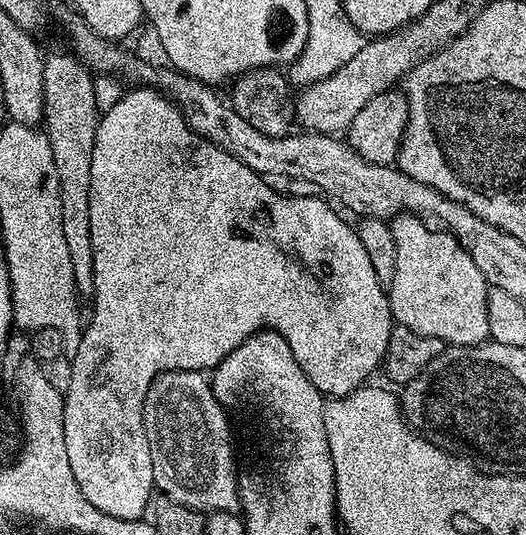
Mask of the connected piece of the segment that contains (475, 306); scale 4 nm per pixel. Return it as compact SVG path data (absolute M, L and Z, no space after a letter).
M399 214L396 218L390 219L389 225L393 234L393 243L396 244L395 267L393 268L392 282L389 285L392 319L398 325L409 328L413 332L420 334L420 336L433 336L447 346L476 346L478 342L488 341L490 330L489 316L487 315L487 291L489 287L481 268L477 268L477 264L473 264L473 256L469 256L467 249L452 234L447 233L446 230L427 226L416 214Z

